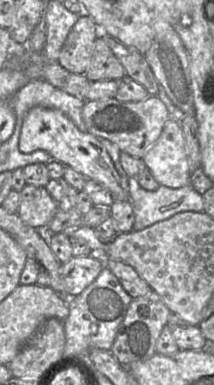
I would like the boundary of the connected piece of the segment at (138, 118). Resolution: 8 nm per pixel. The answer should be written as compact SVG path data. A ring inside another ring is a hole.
M155 95L138 102L121 102L116 98L84 101L82 119L87 132L99 139L106 139L116 145L121 152L143 158L148 149L160 137L164 125L171 118L165 104Z

